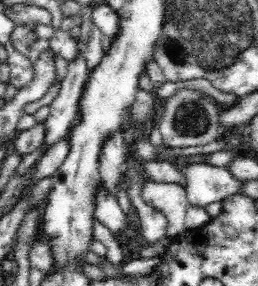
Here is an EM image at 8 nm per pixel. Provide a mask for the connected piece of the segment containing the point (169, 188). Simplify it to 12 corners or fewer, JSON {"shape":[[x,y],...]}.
{"shape":[[144,179],[142,198],[166,215],[167,235],[187,232],[188,199],[175,182]]}

